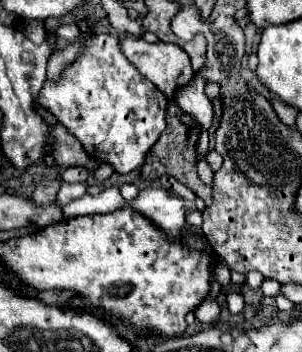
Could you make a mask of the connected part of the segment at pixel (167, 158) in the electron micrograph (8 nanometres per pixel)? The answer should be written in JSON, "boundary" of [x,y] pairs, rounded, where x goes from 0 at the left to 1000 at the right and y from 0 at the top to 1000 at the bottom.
{"boundary":[[[579,290],[560,295],[553,307],[553,364],[540,369],[533,381],[533,398],[500,420],[500,432],[487,438],[480,449],[480,466],[467,472],[467,500],[474,511],[520,511],[526,500],[553,494],[553,500],[573,500],[586,506],[599,523],[613,523],[619,534],[632,534],[672,574],[679,574],[679,591],[699,585],[699,568],[705,568],[705,551],[699,551],[699,534],[679,528],[659,500],[652,500],[652,455],[646,455],[646,409],[652,409],[652,392],[659,392],[659,352],[646,352],[646,341],[632,330],[619,330],[613,318],[593,313],[593,301]]]}

